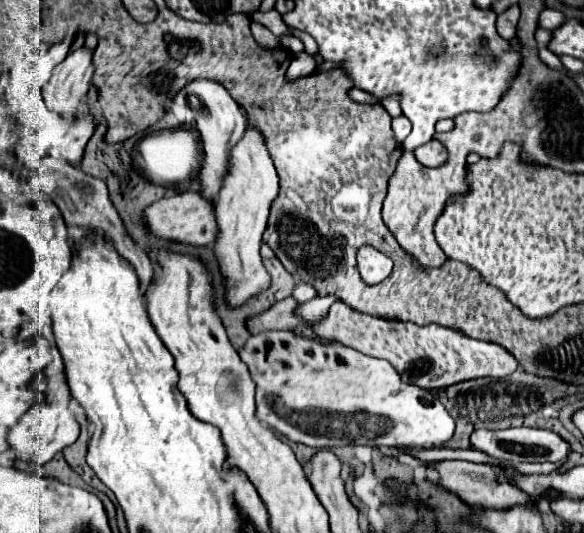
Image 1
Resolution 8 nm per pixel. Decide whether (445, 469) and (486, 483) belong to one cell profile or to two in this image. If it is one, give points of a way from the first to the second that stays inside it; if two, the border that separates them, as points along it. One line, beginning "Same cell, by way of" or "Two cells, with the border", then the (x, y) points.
Same cell, by way of (464, 479)

